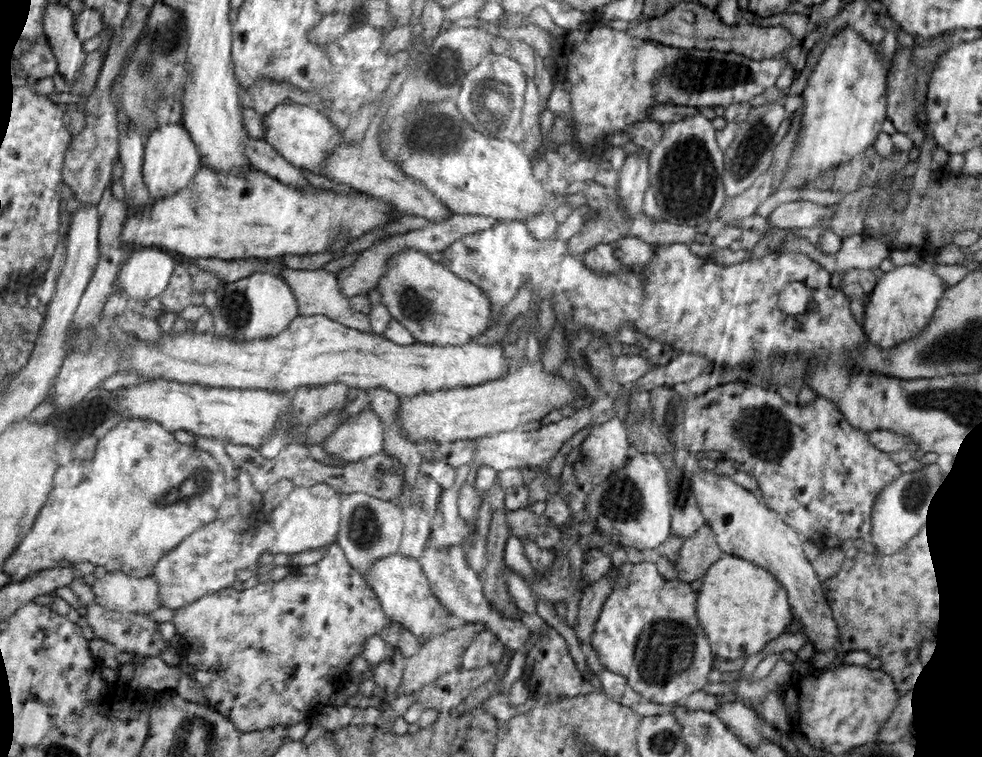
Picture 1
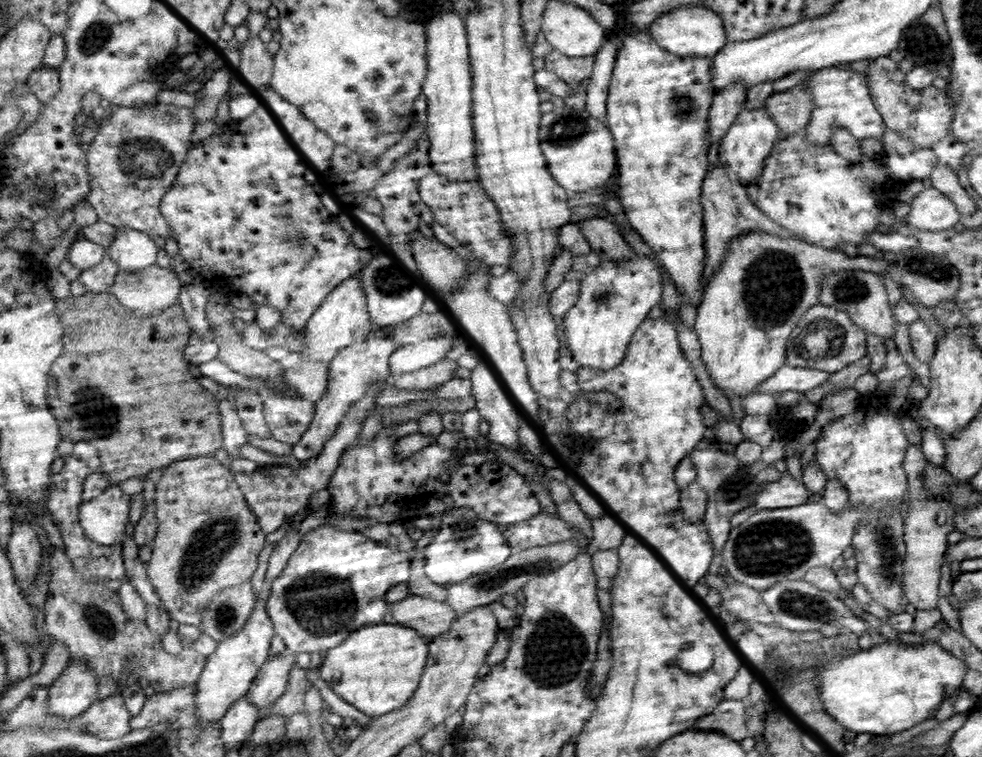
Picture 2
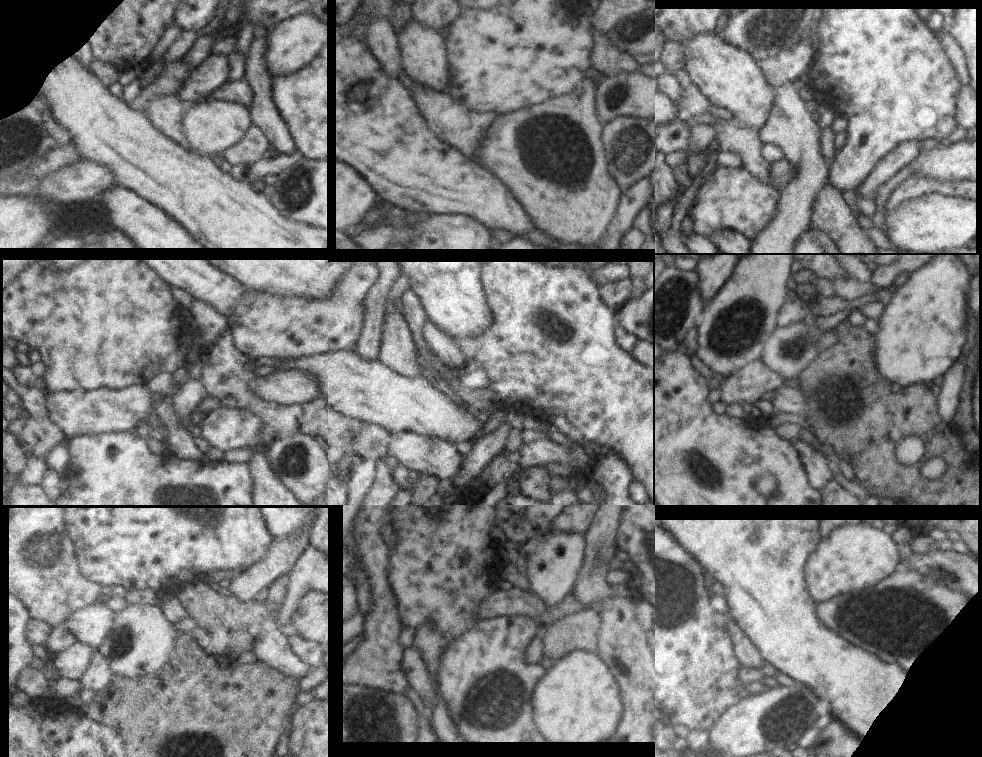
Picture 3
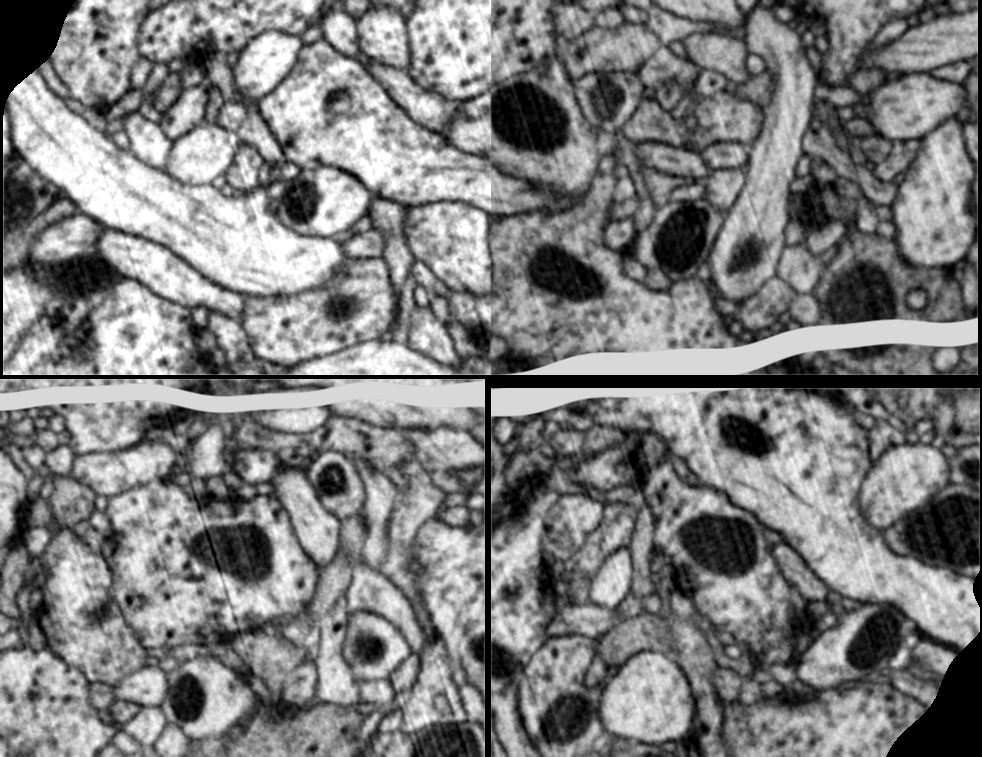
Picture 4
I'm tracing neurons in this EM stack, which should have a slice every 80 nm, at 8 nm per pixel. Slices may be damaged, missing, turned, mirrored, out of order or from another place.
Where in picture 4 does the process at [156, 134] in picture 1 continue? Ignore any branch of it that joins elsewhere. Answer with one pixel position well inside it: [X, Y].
[269, 58]

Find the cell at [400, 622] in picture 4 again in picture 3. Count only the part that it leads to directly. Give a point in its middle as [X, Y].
[316, 570]

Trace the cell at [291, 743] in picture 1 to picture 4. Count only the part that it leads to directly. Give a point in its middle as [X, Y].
[147, 686]

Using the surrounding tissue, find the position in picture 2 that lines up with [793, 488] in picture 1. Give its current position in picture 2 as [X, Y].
[507, 697]

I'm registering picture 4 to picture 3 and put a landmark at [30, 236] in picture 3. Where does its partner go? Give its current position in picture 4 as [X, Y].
[45, 299]

